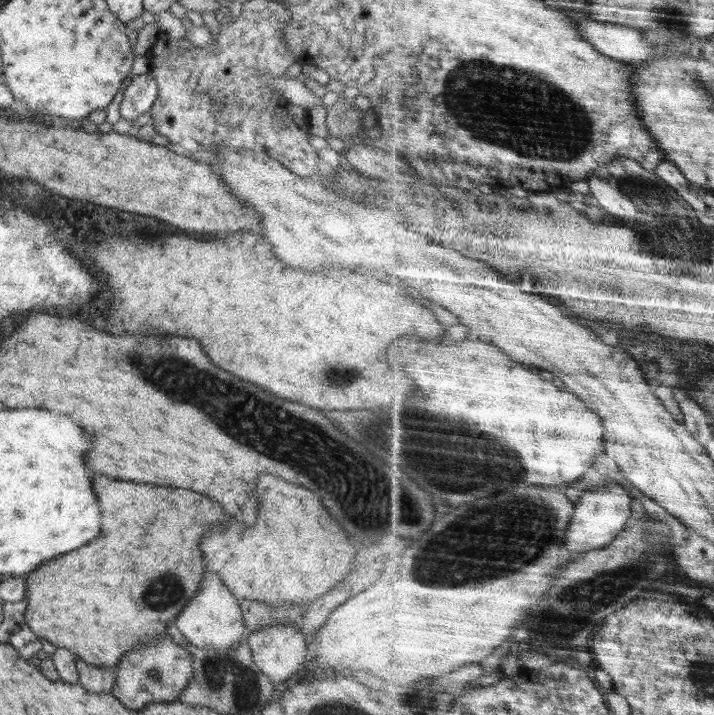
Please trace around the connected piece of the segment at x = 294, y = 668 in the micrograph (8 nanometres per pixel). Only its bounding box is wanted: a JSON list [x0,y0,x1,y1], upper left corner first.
[247,623,307,682]

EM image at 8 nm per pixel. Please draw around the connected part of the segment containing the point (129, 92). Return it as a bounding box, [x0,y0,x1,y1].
[119,72,157,121]

